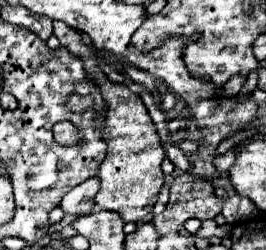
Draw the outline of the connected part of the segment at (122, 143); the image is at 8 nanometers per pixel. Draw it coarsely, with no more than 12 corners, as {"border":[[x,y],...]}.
{"border":[[53,22],[105,100],[95,204],[143,220],[165,182],[155,124],[79,32]]}

